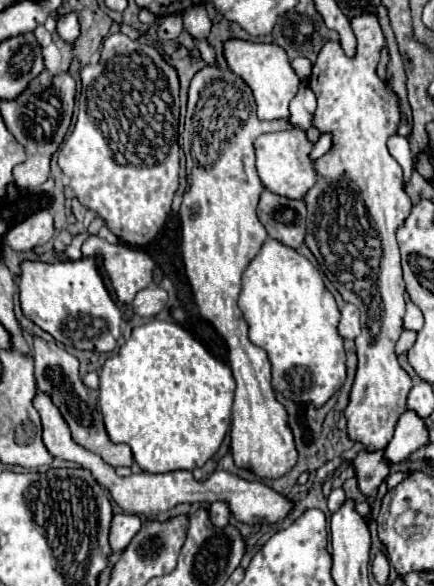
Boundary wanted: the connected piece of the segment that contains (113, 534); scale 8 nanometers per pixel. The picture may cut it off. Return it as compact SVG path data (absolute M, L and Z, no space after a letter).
M129 513L113 515L111 531L109 531L111 551L123 551L127 543L133 539L133 535L139 531L139 527L141 527L139 515L129 515Z

